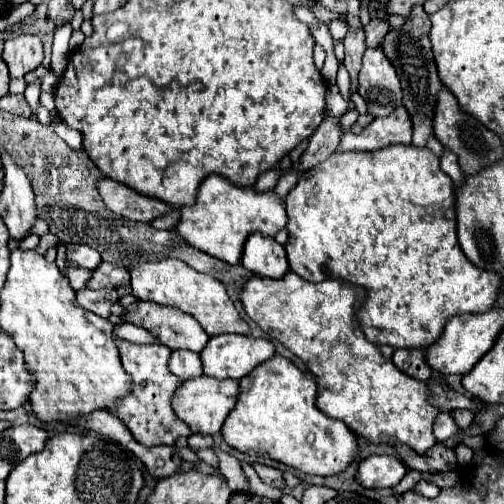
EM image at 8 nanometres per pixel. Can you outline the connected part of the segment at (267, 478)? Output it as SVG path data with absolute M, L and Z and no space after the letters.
M253 464L255 472L259 474L259 478L265 482L265 484L271 484L275 488L281 488L285 482L283 482L283 476L279 470L271 468L271 466L265 466L265 464Z

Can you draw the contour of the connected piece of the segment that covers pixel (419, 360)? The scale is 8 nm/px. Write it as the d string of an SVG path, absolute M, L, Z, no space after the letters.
M395 350L391 360L401 372L405 372L417 380L425 382L431 376L431 368L421 350Z

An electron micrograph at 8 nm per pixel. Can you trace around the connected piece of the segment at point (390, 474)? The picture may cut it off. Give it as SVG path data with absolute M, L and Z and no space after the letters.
M369 456L361 460L357 480L367 488L393 488L401 482L405 472L395 456Z

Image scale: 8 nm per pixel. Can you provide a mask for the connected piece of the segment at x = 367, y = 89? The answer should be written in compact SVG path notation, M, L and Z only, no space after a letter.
M367 48L359 72L357 92L371 116L387 116L401 104L401 84L381 48Z

